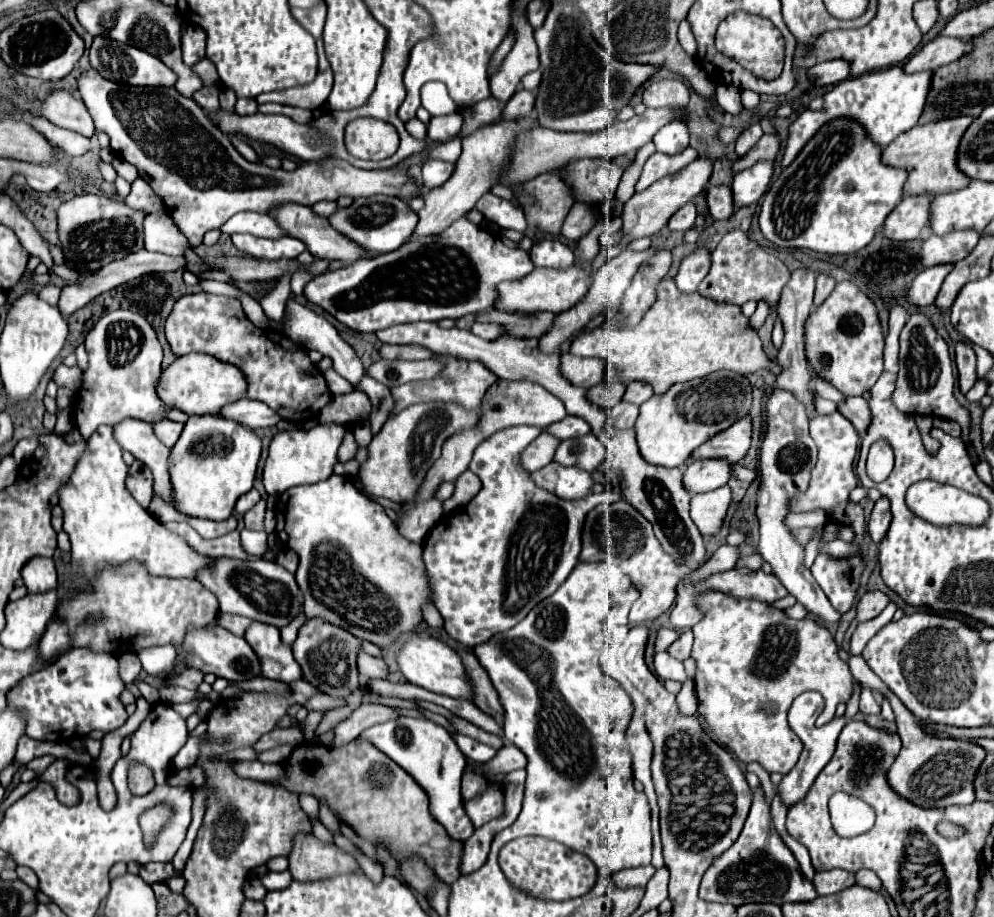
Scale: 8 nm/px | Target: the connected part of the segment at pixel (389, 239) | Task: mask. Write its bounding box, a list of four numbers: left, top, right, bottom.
[330,195,418,255]

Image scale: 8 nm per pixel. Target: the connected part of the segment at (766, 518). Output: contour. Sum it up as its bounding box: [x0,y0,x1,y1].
[756,389,840,623]

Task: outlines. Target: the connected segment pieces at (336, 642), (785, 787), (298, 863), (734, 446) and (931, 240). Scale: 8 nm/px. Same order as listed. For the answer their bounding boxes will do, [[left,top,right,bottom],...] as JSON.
[[292,617,362,697],[778,717,846,809],[290,835,362,881],[690,417,750,463],[920,231,978,267]]

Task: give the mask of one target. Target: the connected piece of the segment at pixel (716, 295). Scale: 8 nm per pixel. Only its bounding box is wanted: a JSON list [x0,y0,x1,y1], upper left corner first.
[698,229,790,307]

